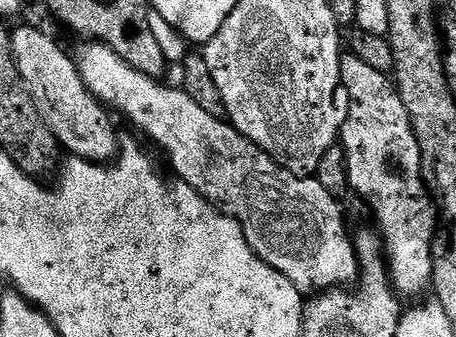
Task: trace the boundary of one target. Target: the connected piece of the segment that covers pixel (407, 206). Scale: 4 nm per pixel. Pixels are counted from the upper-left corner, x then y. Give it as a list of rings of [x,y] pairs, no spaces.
[[[349,54],[343,55],[342,58],[341,87],[344,89],[345,99],[346,96],[350,99],[350,105],[347,103],[344,108],[346,121],[342,123],[340,133],[340,147],[345,152],[346,182],[349,191],[354,191],[370,207],[370,212],[378,223],[376,232],[384,249],[384,259],[394,291],[402,298],[422,296],[432,288],[430,255],[434,234],[438,230],[438,209],[433,196],[426,191],[420,162],[420,142],[416,142],[408,110],[404,110],[404,102],[400,102],[398,90],[387,73],[372,70],[372,66]]]

